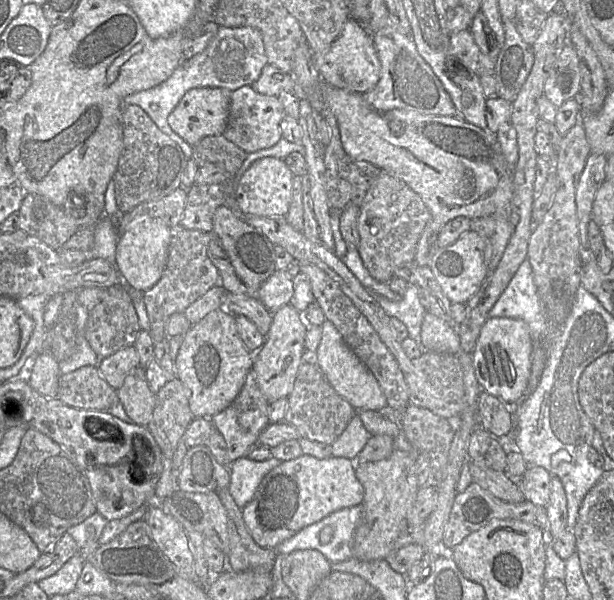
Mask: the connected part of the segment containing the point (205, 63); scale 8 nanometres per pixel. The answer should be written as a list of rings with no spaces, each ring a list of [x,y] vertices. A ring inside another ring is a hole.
[[[219,26],[217,33],[203,51],[188,60],[183,60],[172,75],[159,85],[124,97],[123,106],[141,107],[157,127],[180,146],[185,157],[189,159],[192,158],[193,146],[176,134],[167,122],[169,114],[184,94],[192,88],[218,87],[232,92],[242,86],[251,85],[257,80],[267,63],[262,35],[258,29]],[[151,104],[158,105],[157,110],[153,110]]]

